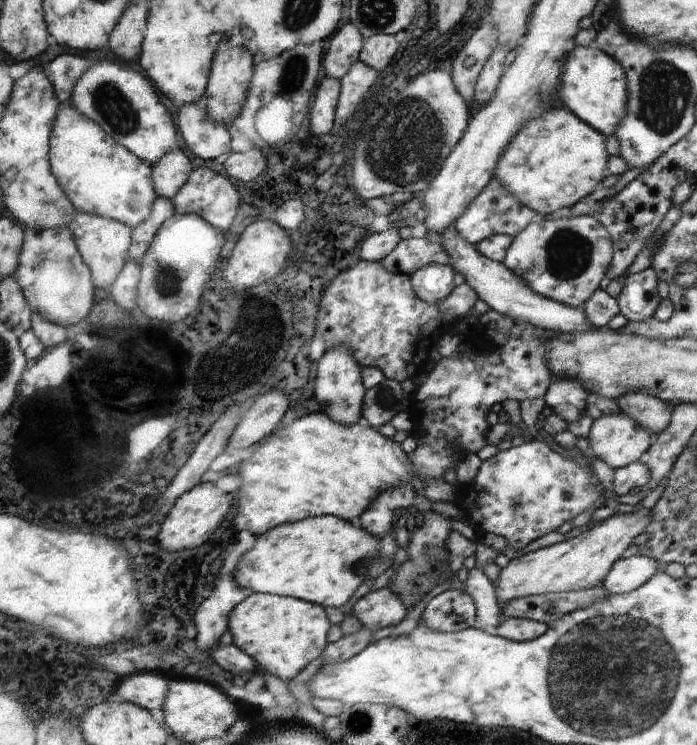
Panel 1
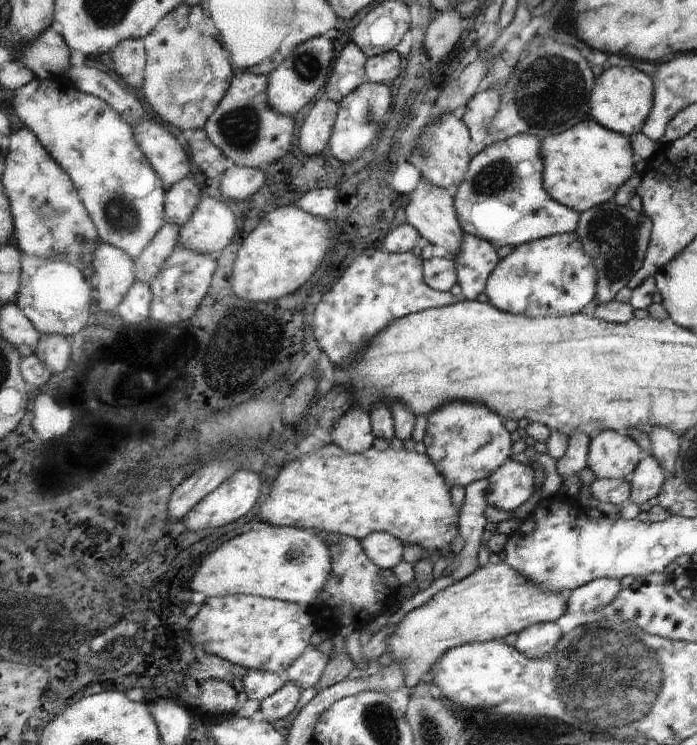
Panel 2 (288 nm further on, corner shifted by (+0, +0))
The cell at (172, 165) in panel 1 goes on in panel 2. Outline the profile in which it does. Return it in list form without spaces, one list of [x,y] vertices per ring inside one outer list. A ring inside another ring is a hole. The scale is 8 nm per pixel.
[[[185,178],[173,188],[169,188],[165,196],[165,210],[167,210],[167,220],[183,226],[193,218],[197,212],[199,204],[203,200],[203,192],[195,184],[193,178]]]

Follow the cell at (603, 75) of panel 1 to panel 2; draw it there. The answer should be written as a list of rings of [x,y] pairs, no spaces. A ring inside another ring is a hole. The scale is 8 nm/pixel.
[[[609,66],[605,68],[595,82],[595,88],[591,92],[591,120],[597,120],[603,128],[623,134],[627,138],[641,132],[643,122],[651,110],[651,80],[635,70],[633,66]]]

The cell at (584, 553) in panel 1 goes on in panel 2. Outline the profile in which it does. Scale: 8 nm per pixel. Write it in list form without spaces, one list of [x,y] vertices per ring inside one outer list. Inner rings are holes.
[[[505,562],[495,566],[479,566],[475,572],[455,582],[451,588],[431,598],[429,604],[415,608],[405,616],[391,640],[393,660],[405,662],[409,680],[407,686],[413,690],[451,648],[471,642],[501,640],[505,634],[519,634],[533,624],[565,622],[569,594],[571,592],[543,592],[539,586],[531,584],[531,580],[521,576]]]

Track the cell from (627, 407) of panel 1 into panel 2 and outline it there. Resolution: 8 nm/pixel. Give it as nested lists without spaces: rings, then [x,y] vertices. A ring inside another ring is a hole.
[[[651,428],[647,430],[647,436],[649,436],[649,450],[651,450],[651,456],[661,462],[661,466],[665,468],[667,476],[675,470],[675,458],[681,450],[679,446],[679,436],[673,432],[673,430],[667,430],[667,428]]]

